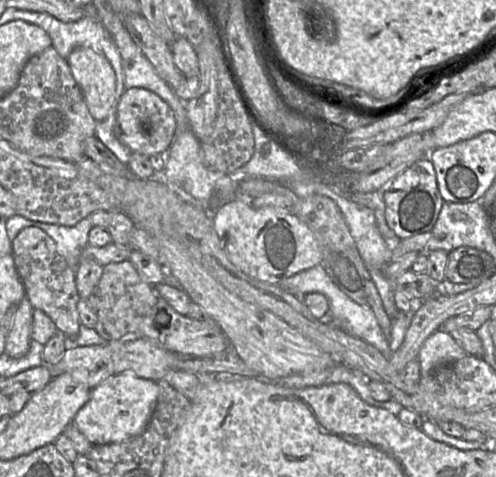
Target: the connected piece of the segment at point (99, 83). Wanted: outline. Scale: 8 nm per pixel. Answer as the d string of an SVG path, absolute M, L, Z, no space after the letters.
M76 47L67 57L72 76L96 122L108 114L115 92L115 74L107 59L90 48Z

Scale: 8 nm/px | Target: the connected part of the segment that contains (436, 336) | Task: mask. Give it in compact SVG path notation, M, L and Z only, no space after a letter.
M440 328L426 338L416 358L420 364L421 375L424 375L466 355L466 351L457 344L451 333Z

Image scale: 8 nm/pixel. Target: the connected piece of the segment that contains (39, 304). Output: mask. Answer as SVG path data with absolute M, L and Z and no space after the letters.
M26 227L12 240L12 250L16 271L25 288L25 298L33 309L49 316L59 332L75 336L81 327L75 269L58 253L55 241L40 228Z

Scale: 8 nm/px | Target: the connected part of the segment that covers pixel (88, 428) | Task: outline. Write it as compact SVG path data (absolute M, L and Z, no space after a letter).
M133 373L115 374L96 386L73 423L92 445L121 443L142 434L146 429L159 393L158 383Z

